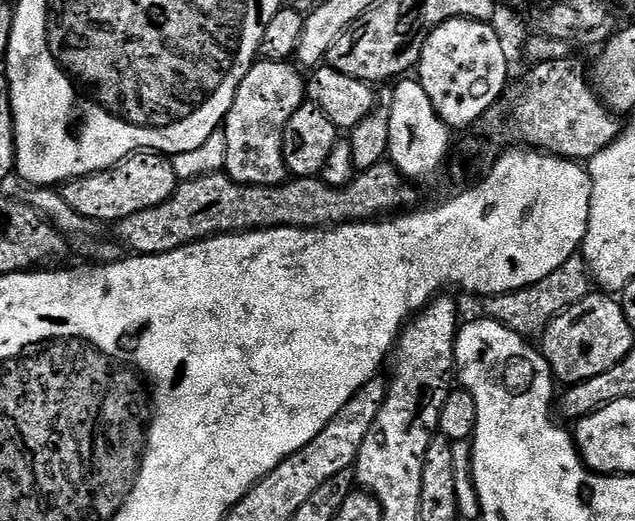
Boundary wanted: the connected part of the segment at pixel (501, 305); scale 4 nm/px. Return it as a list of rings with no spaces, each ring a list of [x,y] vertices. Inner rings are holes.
[[[579,254],[571,255],[550,277],[538,281],[529,287],[523,287],[510,293],[491,296],[487,300],[487,318],[501,323],[506,329],[525,337],[543,336],[543,333],[557,317],[566,309],[578,305],[590,294],[594,287],[594,280],[591,271],[588,270],[588,263]]]

